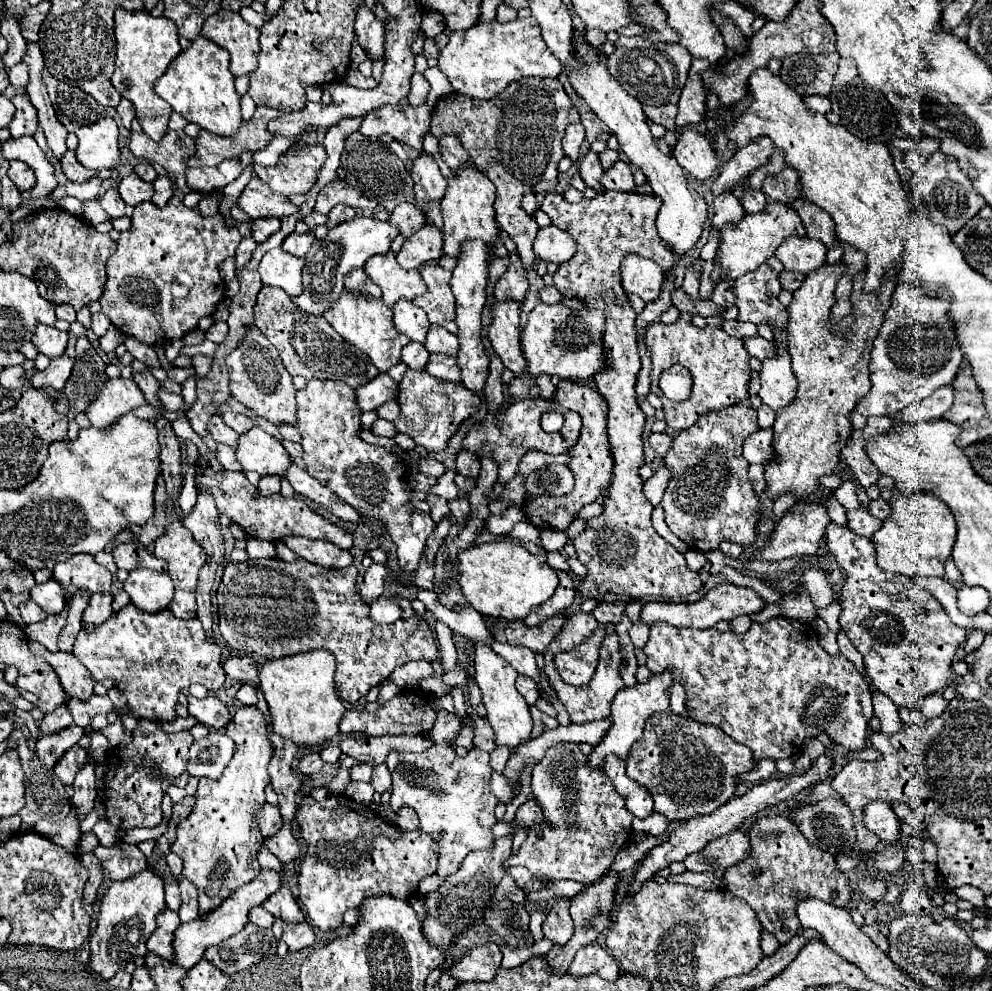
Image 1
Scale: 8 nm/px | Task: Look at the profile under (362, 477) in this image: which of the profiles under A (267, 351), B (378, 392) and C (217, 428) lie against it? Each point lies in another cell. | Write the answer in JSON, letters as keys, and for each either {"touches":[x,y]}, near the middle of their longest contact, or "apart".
{"A":{"touches":[296,407]},"B":{"touches":[356,401]},"C":"apart"}

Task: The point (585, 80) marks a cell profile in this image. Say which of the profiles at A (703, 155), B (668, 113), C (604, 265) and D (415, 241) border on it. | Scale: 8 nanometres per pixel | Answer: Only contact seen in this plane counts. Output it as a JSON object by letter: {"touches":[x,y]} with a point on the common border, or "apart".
{"A":{"touches":[678,164]},"B":{"touches":[644,112]},"C":{"touches":[656,226]},"D":"apart"}

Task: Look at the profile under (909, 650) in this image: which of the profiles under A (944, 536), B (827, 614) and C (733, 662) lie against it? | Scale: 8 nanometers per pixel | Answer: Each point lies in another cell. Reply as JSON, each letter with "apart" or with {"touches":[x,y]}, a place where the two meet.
{"A":{"touches":[887,569]},"B":{"touches":[839,613]},"C":{"touches":[867,678]}}

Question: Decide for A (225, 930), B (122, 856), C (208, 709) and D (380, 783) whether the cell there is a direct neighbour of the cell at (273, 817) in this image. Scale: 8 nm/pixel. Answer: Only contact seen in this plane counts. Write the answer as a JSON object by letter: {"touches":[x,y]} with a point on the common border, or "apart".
{"A":"apart","B":"apart","C":"apart","D":"apart"}

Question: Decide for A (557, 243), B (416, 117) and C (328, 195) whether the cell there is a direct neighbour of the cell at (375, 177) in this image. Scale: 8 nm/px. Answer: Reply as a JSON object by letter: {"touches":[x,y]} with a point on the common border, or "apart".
{"A":"apart","B":{"touches":[367,135]},"C":{"touches":[359,192]}}

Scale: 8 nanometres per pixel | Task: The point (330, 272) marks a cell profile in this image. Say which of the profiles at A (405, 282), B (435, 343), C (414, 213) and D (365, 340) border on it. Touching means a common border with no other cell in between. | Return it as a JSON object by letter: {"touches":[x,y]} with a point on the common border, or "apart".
{"A":{"touches":[373,255]},"B":"apart","C":{"touches":[393,225]},"D":{"touches":[333,302]}}

